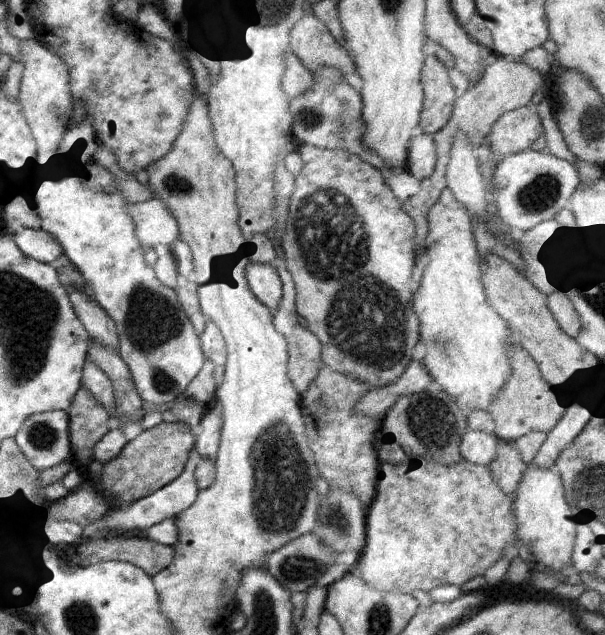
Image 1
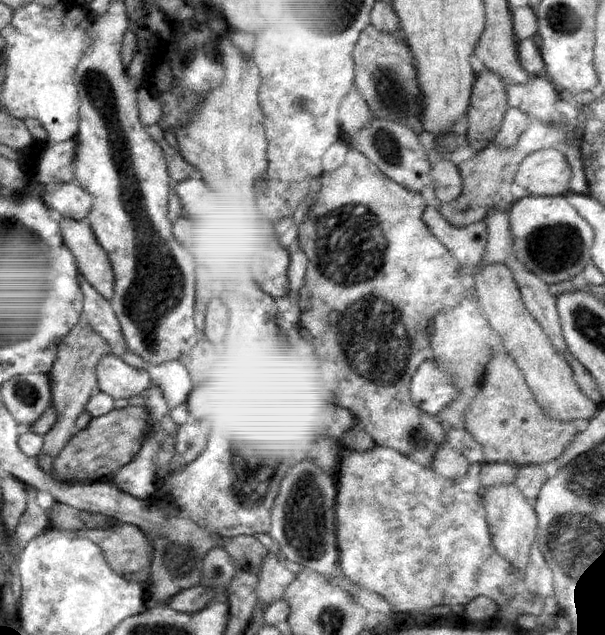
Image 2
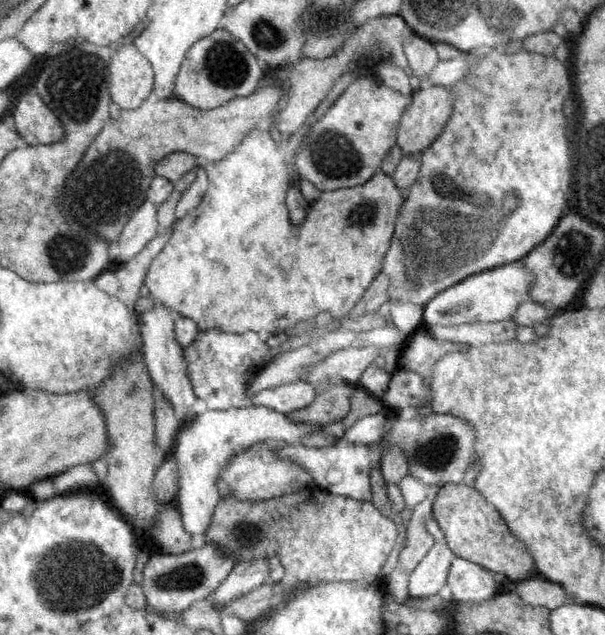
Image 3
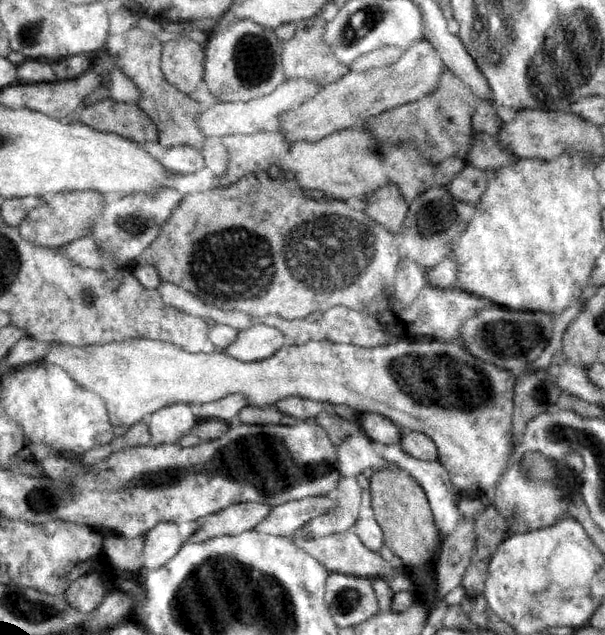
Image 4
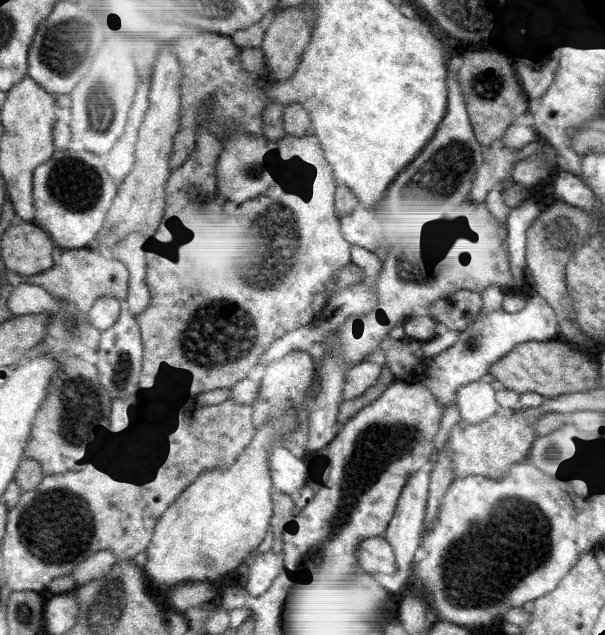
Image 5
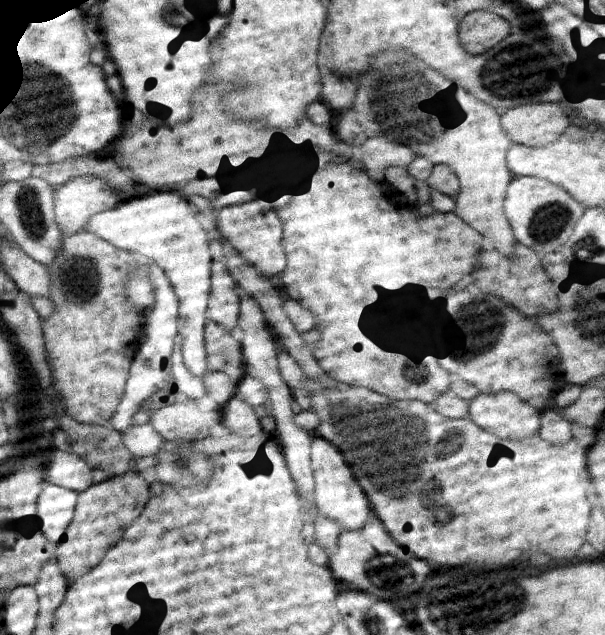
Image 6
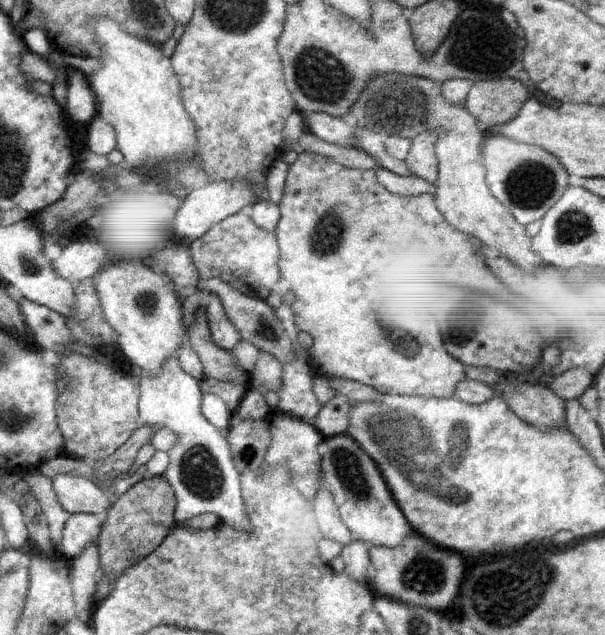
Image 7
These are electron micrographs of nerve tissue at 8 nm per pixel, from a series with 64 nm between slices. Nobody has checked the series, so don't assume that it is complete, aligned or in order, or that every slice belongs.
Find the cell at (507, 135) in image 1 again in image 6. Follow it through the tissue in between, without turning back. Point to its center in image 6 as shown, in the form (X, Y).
(532, 125)

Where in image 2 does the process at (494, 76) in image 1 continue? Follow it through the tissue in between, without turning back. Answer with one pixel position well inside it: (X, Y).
(491, 173)

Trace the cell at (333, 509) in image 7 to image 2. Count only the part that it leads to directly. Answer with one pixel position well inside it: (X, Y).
(275, 577)

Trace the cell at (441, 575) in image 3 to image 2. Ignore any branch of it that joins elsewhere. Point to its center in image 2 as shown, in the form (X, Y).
(27, 397)

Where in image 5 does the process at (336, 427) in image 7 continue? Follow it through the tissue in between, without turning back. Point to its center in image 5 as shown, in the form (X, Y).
(362, 227)

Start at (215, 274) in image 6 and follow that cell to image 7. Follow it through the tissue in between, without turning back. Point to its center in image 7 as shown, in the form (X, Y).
(224, 332)

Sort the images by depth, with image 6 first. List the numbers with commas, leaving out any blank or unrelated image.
6, 3, 7, 5, 2, 4, 1

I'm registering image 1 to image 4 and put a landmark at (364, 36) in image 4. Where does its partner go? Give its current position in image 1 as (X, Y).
(590, 298)

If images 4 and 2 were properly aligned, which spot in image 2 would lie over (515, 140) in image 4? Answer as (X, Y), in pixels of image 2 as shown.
(501, 510)

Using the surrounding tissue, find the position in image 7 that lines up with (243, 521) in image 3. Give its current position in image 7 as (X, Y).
(91, 303)

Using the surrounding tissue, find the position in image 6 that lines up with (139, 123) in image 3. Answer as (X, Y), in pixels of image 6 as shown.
(483, 138)

